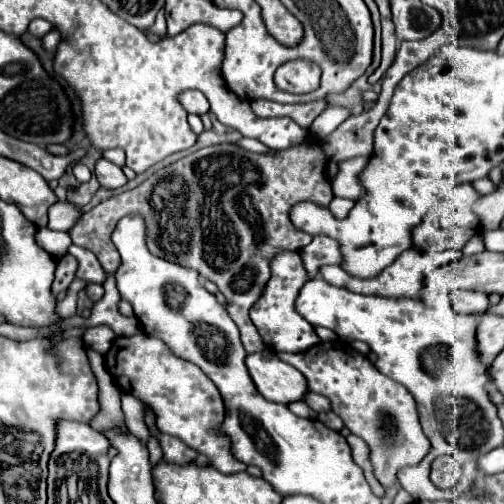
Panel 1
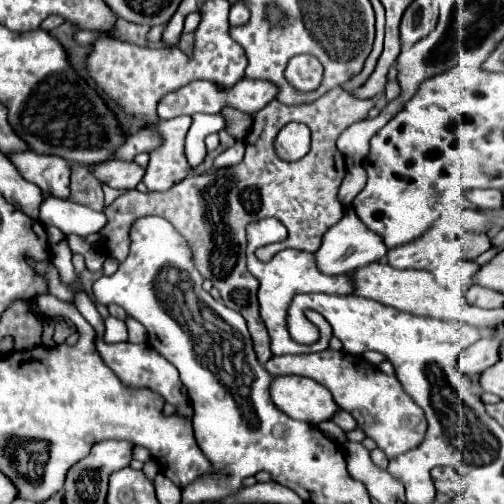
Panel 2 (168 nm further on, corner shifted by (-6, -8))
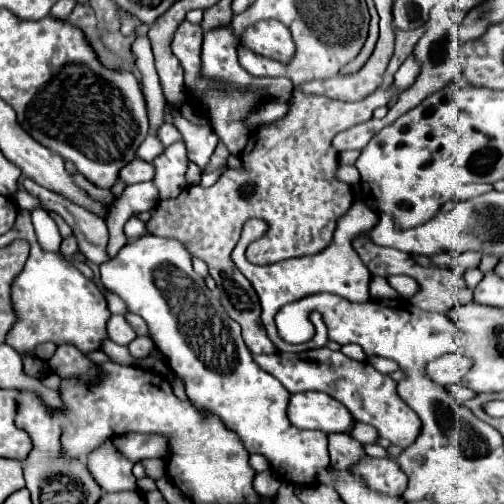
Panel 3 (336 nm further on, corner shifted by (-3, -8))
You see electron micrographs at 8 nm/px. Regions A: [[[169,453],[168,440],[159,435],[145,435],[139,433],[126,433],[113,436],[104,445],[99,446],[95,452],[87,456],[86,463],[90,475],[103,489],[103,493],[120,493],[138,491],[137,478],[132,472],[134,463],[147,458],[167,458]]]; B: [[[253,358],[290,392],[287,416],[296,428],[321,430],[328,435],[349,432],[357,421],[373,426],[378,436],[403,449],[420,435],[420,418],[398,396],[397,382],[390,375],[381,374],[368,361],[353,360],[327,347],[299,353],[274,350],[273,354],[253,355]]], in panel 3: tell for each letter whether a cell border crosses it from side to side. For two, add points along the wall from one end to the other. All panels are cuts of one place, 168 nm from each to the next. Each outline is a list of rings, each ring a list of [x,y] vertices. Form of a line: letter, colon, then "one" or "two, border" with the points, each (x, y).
A: two, border (111, 439), (112, 445), (133, 463)
B: two, border (290, 395), (309, 390), (325, 391), (337, 399), (355, 420)

